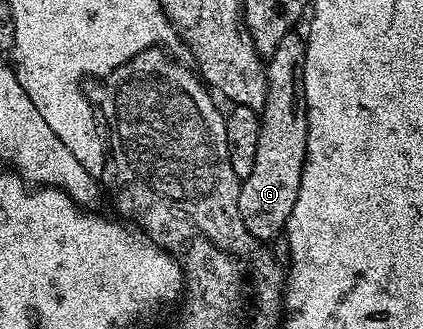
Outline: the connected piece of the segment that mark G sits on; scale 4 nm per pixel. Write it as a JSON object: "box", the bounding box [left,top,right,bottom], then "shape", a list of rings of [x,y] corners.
{"box":[239,30,311,242],"shape":[[[294,30],[279,42],[275,54],[268,57],[265,77],[267,78],[267,98],[265,105],[259,109],[261,129],[259,130],[259,146],[255,150],[255,167],[247,178],[241,181],[239,190],[239,214],[247,226],[247,230],[259,242],[272,242],[276,236],[286,231],[293,219],[295,202],[299,198],[299,186],[303,178],[303,170],[307,167],[307,153],[311,148],[311,125],[307,94],[303,90],[303,70],[305,69],[306,37]]]}

